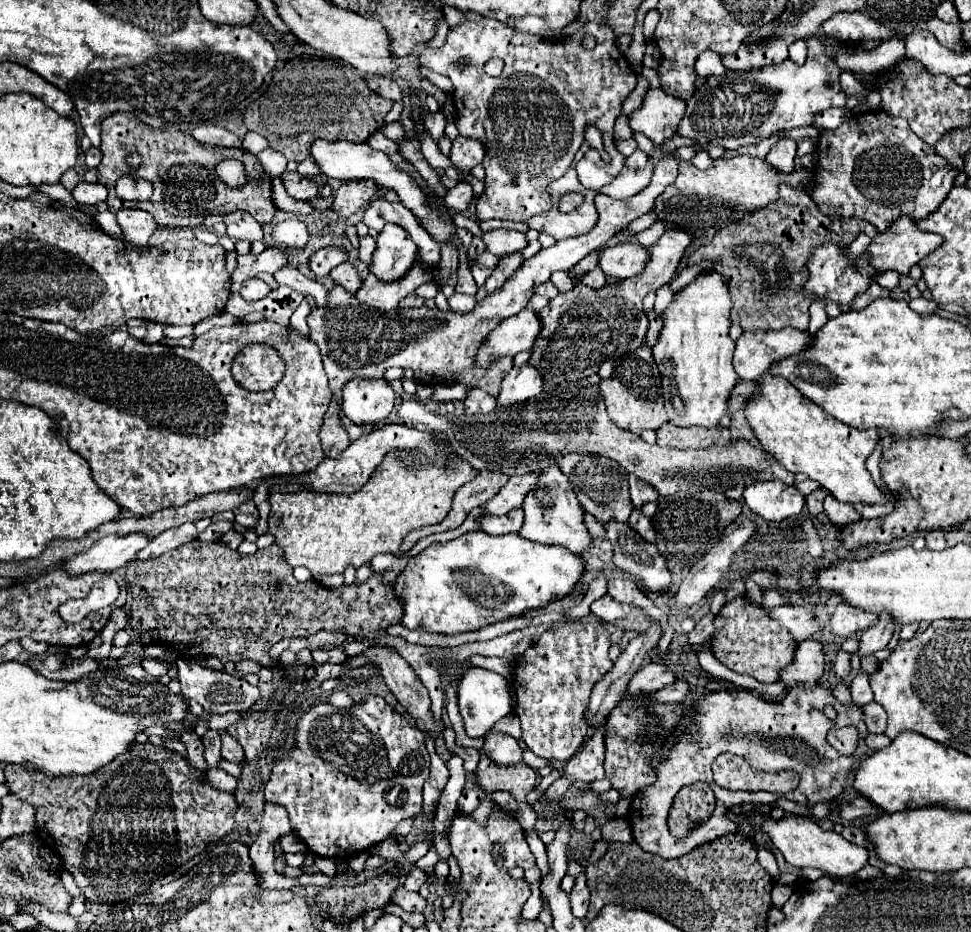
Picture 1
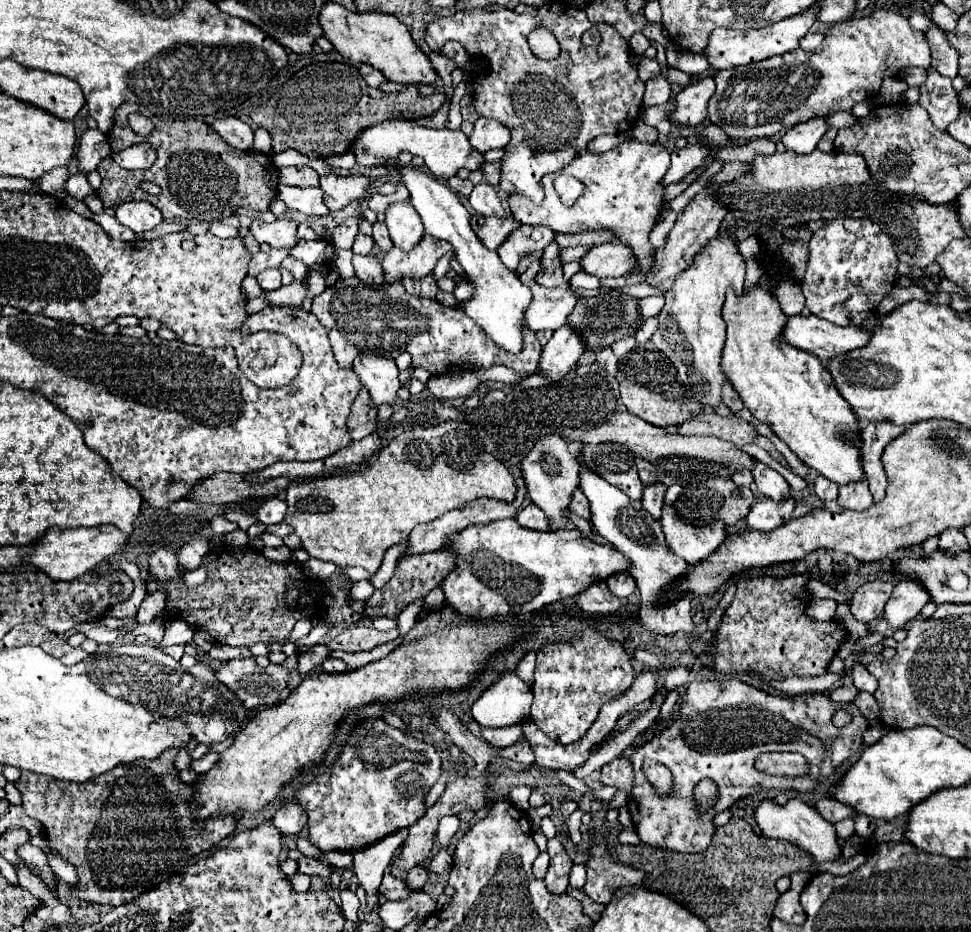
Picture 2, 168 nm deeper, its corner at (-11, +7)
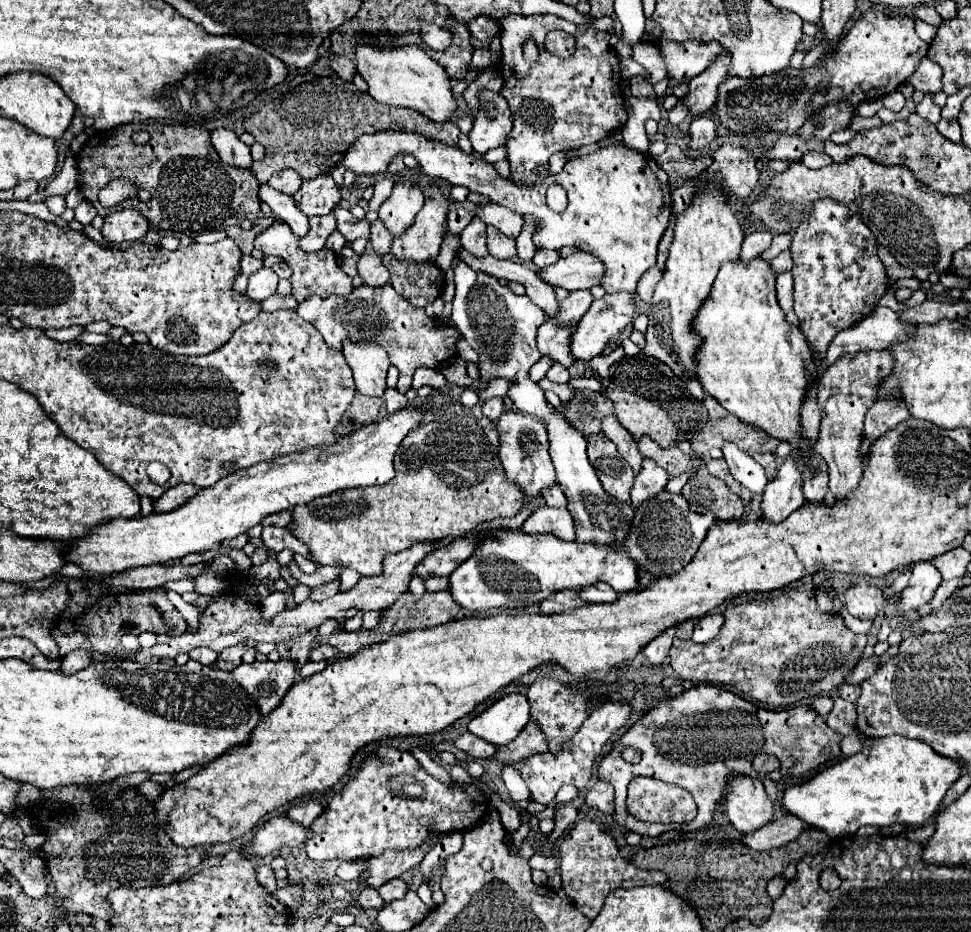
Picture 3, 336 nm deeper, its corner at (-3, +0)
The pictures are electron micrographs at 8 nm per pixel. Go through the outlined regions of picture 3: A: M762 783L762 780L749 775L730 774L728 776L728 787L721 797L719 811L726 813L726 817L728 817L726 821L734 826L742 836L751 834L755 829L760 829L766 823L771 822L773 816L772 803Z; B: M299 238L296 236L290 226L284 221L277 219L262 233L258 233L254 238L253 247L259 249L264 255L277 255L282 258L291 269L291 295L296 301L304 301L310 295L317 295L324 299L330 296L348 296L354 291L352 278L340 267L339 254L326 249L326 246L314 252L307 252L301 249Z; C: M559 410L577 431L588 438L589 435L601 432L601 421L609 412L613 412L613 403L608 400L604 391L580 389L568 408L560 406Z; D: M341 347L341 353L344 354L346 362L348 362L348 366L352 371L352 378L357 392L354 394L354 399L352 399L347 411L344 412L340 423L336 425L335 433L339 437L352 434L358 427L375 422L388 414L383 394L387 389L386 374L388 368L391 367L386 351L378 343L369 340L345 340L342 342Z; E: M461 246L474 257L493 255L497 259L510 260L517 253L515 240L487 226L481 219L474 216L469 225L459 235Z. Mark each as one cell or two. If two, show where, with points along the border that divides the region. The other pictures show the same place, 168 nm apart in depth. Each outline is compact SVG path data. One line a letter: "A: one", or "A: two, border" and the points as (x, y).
A: one
B: one
C: one
D: two, border (357, 392), (372, 397), (382, 396)
E: two, border (486, 225), (486, 248), (489, 253)

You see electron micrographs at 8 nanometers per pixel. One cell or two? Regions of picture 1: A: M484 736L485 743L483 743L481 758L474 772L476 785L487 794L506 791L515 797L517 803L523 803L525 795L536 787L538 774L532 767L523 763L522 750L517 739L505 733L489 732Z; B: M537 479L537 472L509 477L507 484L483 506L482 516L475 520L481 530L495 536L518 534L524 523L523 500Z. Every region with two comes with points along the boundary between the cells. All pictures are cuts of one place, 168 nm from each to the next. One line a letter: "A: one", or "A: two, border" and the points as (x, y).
A: two, border (482, 752), (497, 764), (512, 765), (522, 762)
B: two, border (521, 508), (513, 508), (506, 514), (482, 516)

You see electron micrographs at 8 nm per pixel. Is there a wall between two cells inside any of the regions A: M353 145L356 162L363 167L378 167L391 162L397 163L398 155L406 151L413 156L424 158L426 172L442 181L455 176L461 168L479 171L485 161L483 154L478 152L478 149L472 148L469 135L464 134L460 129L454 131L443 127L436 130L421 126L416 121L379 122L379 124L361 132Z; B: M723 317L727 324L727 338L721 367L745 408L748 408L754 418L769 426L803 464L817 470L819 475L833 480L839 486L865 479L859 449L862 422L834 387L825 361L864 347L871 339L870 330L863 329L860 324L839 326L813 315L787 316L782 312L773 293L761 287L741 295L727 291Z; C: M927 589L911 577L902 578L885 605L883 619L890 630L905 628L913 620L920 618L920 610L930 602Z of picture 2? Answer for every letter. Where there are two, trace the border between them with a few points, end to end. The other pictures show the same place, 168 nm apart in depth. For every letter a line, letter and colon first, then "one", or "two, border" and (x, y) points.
A: one
B: two, border (788, 316), (776, 340), (779, 343), (803, 349), (815, 355), (824, 363)
C: one

